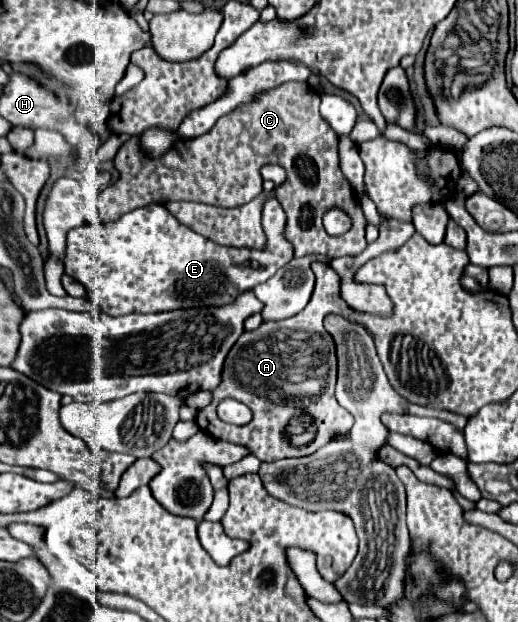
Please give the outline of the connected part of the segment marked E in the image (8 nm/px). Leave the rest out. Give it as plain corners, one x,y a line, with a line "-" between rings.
269,196
263,204
263,212
261,212
261,224
263,224
263,230
267,234
267,244
263,250
255,250
255,248
233,248
233,246
221,246
221,244
215,244
211,240
207,240
205,236
193,232
191,228
183,226
175,216
171,216
171,212
163,206
163,204
149,204
149,206
143,206
139,210
133,210
133,212
127,212
125,216
121,216
119,220
115,222
109,222
109,224
99,224
99,226
91,226
91,224
85,224
85,226
79,226
75,230
71,230
67,234
67,250
65,250
65,274
69,274
71,278
75,278
77,282
81,282
85,288
87,288
87,300
97,304
99,310
95,312
105,312
105,314
111,314
111,316
123,316
125,314
131,314
131,312
139,312
139,314
149,314
149,312
167,312
167,310
183,310
183,308
201,308
201,306
227,306
231,304
243,290
251,290
255,288
257,284
269,280
281,266
285,266
291,258
293,258
293,248
291,244
285,240
283,236
283,228
285,228
285,212
281,208
281,204
277,202
275,196

